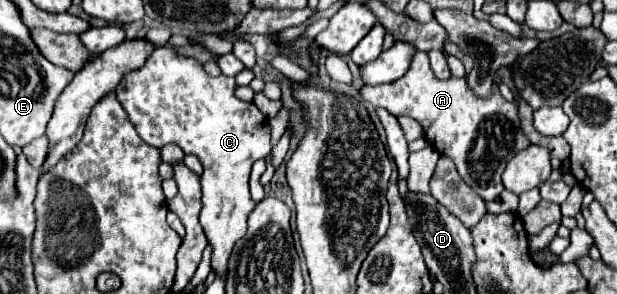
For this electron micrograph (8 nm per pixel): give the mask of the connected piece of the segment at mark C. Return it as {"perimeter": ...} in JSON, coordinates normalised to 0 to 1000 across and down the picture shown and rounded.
{"perimeter":[[[250,163],[246,190],[240,190],[237,218],[224,238],[207,245],[188,299],[188,327],[201,374],[211,395],[220,449],[243,497],[263,503],[269,490],[288,490],[301,524],[318,524],[331,565],[327,592],[327,721],[324,762],[334,789],[334,810],[344,837],[344,918],[350,939],[366,946],[370,878],[379,830],[399,796],[399,748],[415,687],[405,667],[402,605],[405,571],[418,537],[431,537],[441,510],[438,497],[438,429],[431,422],[431,395],[402,347],[392,347],[379,327],[382,272],[370,259],[344,265],[331,245],[327,218],[308,190],[288,184],[282,163]]]}

